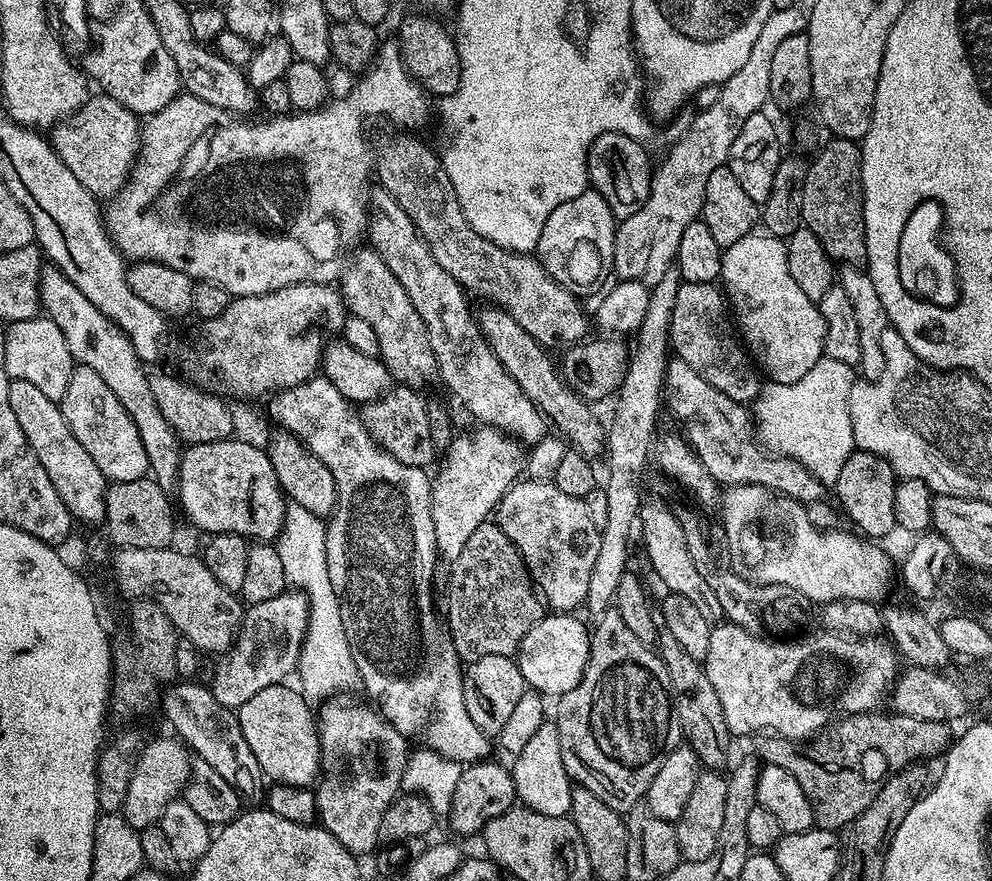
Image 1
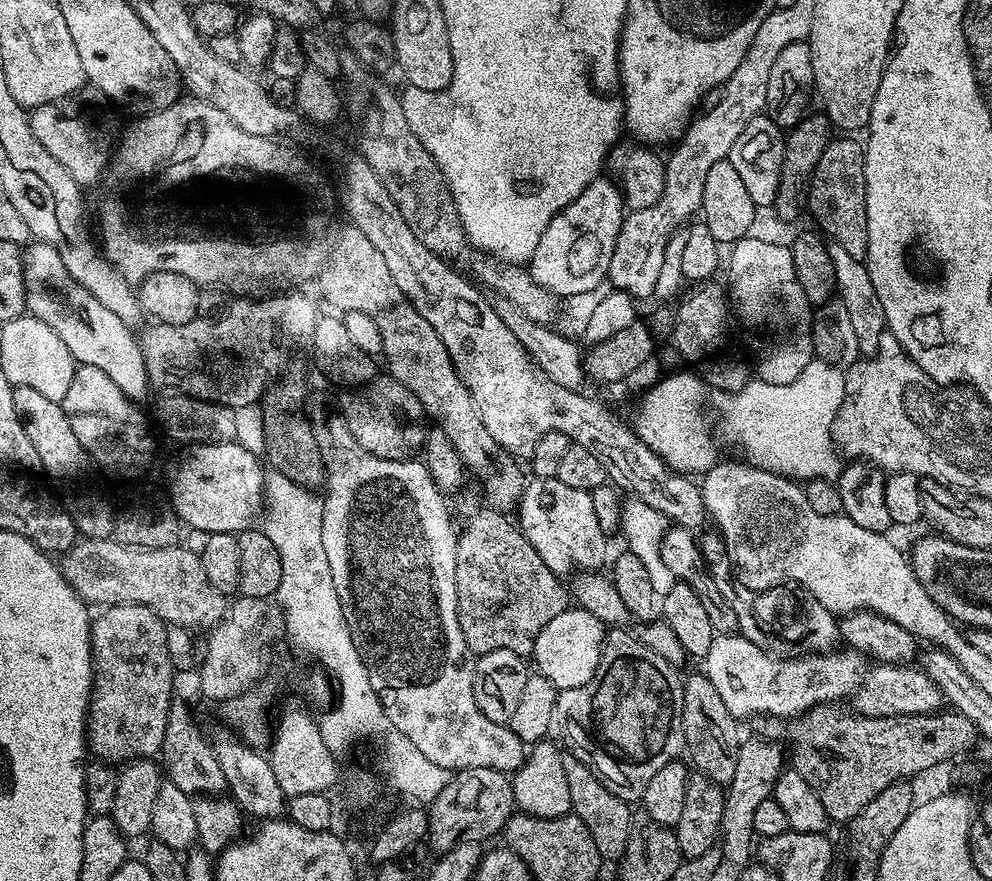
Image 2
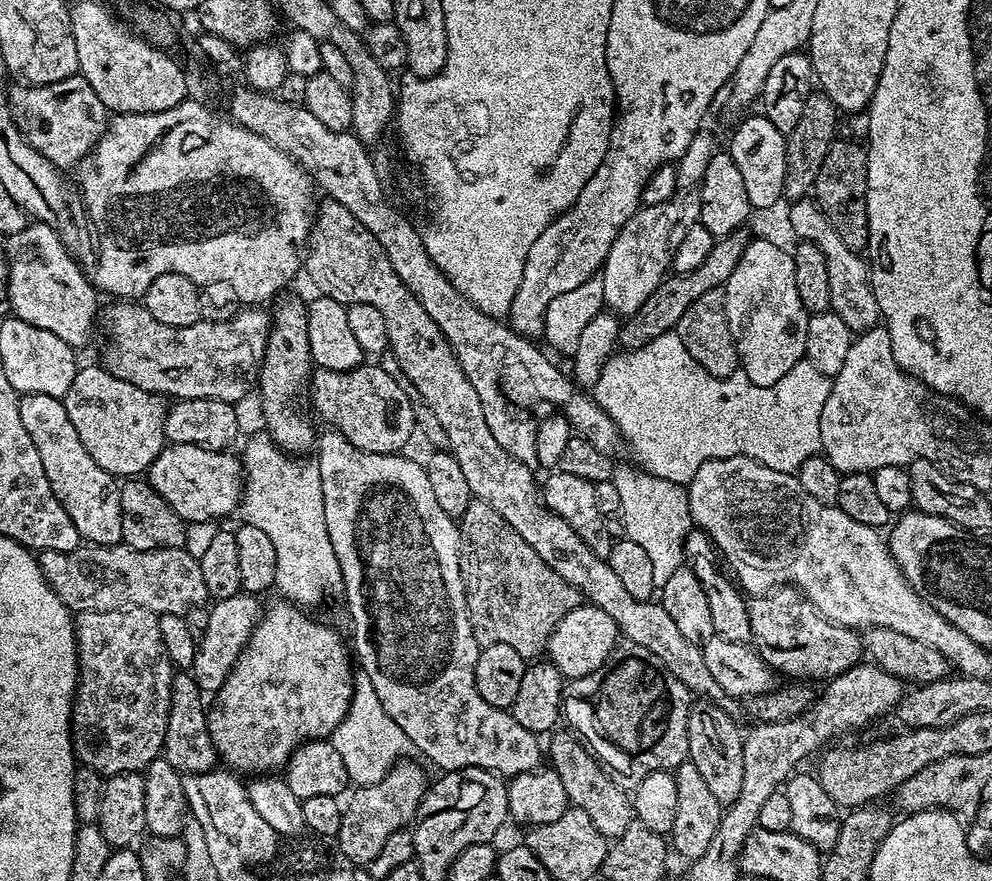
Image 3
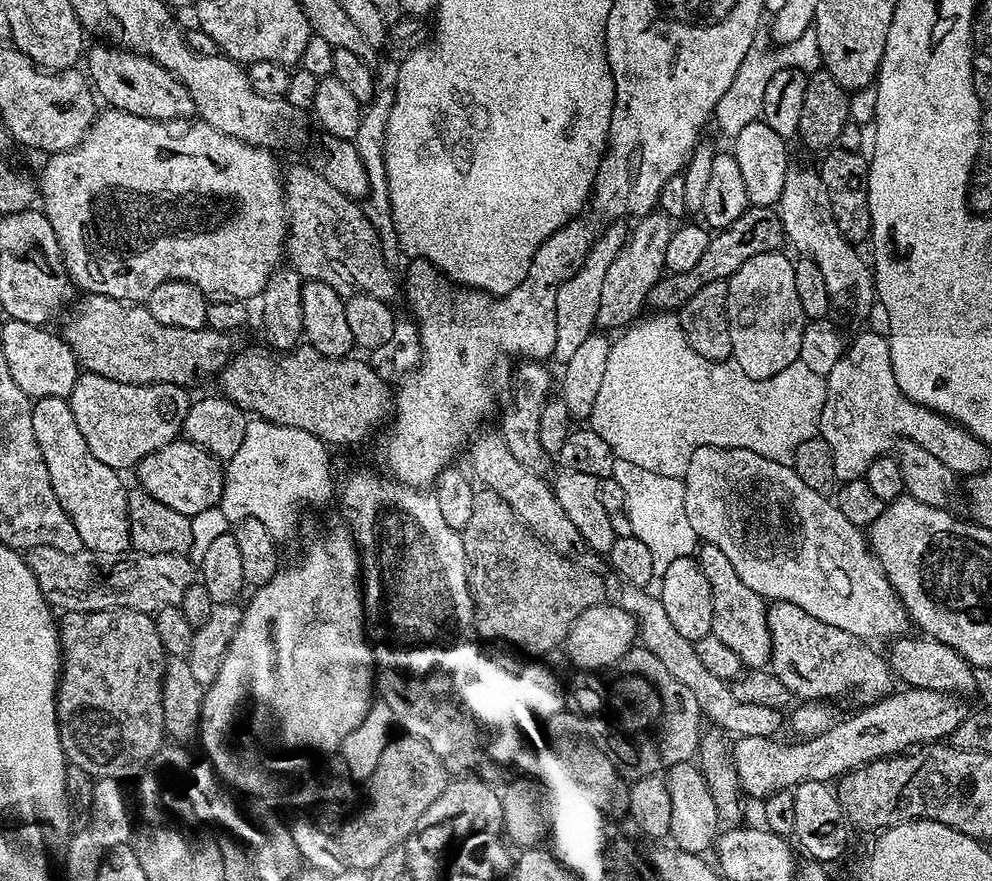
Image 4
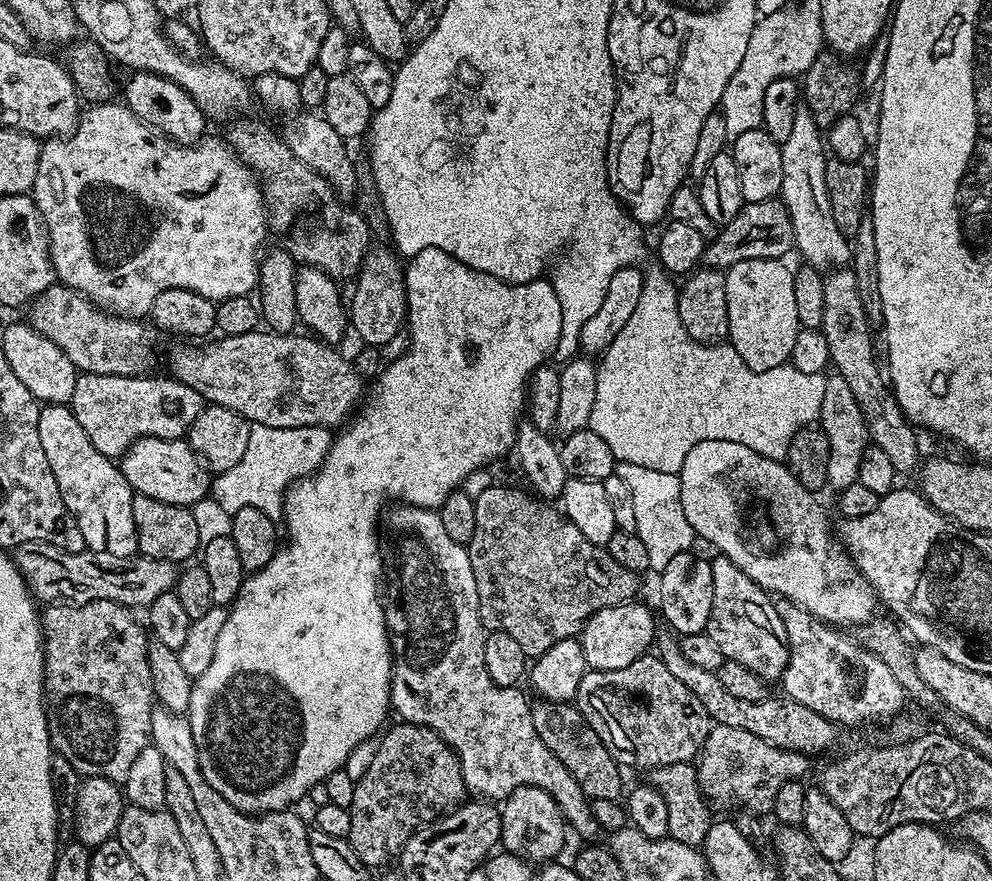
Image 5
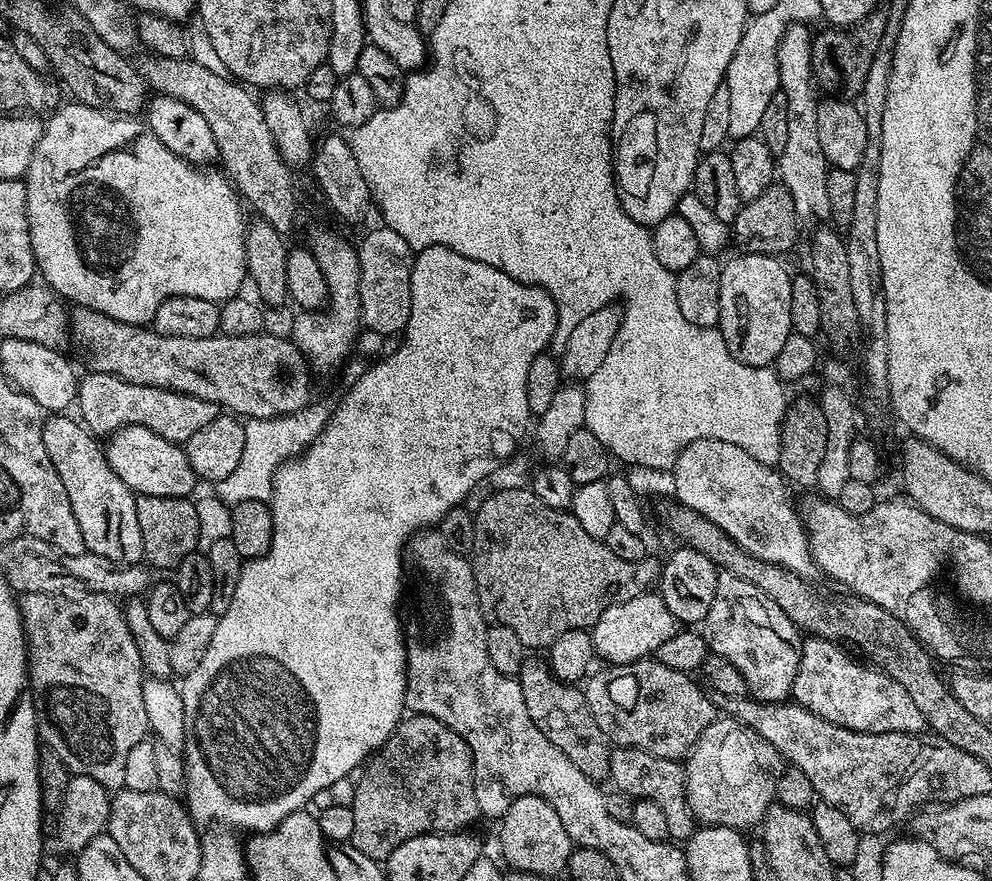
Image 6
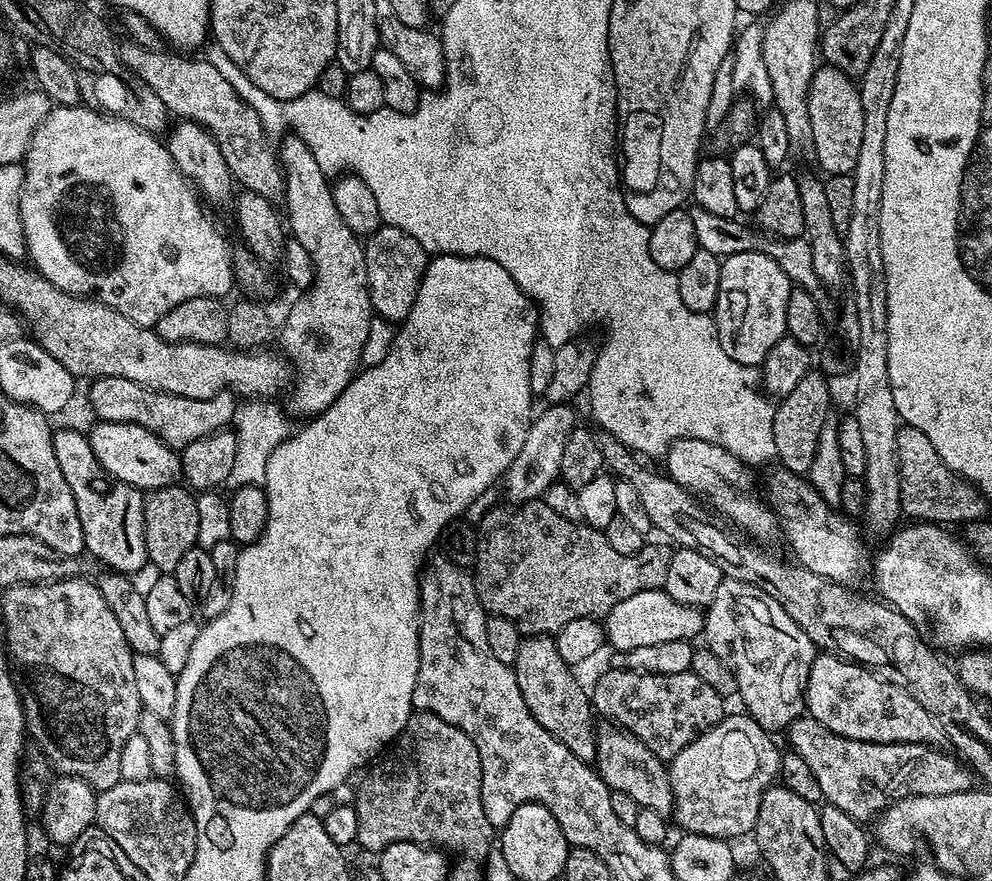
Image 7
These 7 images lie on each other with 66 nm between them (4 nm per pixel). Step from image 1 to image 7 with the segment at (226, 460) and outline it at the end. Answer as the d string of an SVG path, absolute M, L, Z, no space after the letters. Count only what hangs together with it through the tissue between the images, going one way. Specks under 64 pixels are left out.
M100 420L87 433L90 446L94 450L94 458L102 462L102 466L116 480L126 482L131 488L151 490L165 488L167 484L177 483L181 479L180 457L177 449L162 442L150 430L137 424L123 424Z

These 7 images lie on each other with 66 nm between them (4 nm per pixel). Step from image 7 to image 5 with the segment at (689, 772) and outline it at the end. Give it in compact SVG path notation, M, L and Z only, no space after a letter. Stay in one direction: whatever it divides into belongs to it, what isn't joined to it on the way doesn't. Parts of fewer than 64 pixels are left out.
M716 724L698 757L700 788L713 805L728 808L731 804L738 804L736 806L747 806L756 814L764 814L771 809L774 794L778 794L783 784L804 778L808 772L808 760L805 753L774 746L750 734L750 730Z

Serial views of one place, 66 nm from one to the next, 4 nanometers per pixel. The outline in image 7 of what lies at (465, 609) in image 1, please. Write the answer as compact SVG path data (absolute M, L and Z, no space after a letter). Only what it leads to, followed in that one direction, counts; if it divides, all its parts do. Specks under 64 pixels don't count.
M543 499L526 500L508 507L512 508L490 509L481 518L480 524L478 523L476 528L477 556L470 575L476 587L476 597L480 605L484 607L485 613L510 618L510 622L514 622L514 626L518 626L518 630L525 637L552 636L558 630L562 630L562 626L566 626L566 622L574 622L574 618L586 618L587 616L600 618L614 606L618 606L618 602L626 602L626 598L631 598L634 594L642 594L642 590L663 589L666 573L670 570L670 558L673 554L673 549L667 543L652 544L652 542L648 542L645 543L642 550L638 550L638 554L630 554L629 556L618 554L618 550L614 550L614 546L610 546L610 542L604 537L601 529L589 528L583 522L567 520L562 518L562 514L554 514L554 510L550 510L550 506L546 506Z

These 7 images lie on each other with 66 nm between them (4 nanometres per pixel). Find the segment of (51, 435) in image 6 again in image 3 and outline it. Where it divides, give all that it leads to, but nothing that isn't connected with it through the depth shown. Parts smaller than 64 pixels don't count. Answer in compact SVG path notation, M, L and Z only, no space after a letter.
M50 394L21 395L20 413L30 442L38 446L38 458L42 458L42 470L46 470L50 490L54 490L54 498L58 498L66 514L70 514L70 522L74 522L81 541L92 546L121 543L121 481L90 458L90 450L82 446L82 438L78 438L78 430L74 430L74 422L70 422L70 414L66 414L63 399Z

